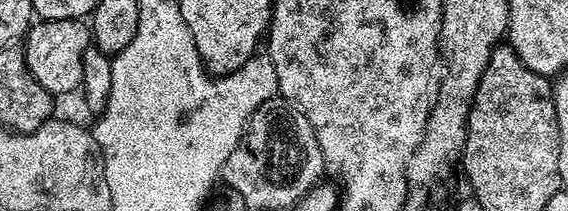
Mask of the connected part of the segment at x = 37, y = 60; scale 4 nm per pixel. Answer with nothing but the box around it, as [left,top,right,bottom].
[22,19,90,97]

